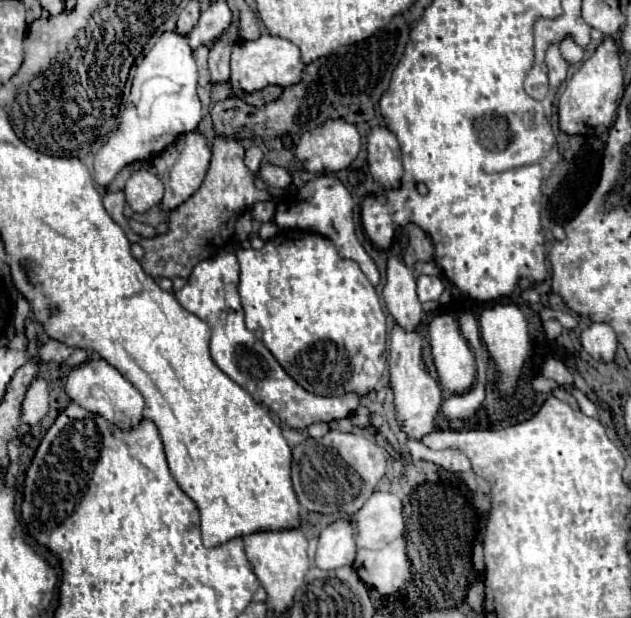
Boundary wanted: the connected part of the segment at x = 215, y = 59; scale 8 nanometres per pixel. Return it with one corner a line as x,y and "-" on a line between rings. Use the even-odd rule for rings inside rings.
234,17
230,29
210,49
208,65
210,65
214,85
216,83
228,83
228,77
230,77
230,49
236,41
238,41
238,31
236,31
236,17

